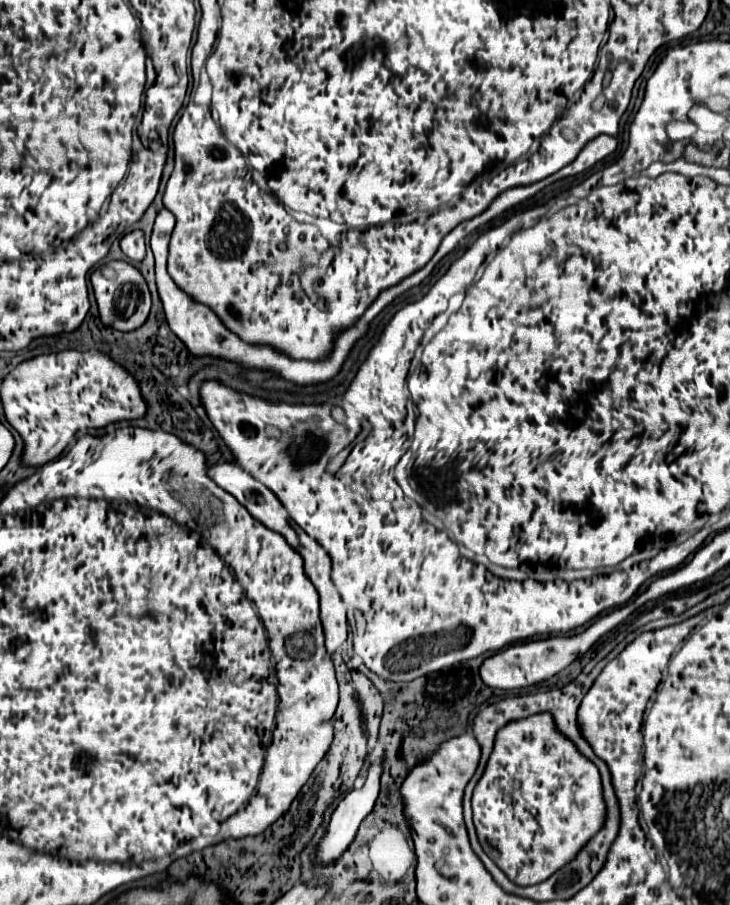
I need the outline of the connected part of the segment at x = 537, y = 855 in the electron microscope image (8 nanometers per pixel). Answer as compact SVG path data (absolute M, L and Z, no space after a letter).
M551 712L511 720L497 732L485 772L473 790L473 822L479 840L487 842L483 848L491 852L489 846L493 846L499 852L497 866L511 882L517 886L545 882L549 874L555 874L565 864L569 864L579 854L579 850L583 850L583 846L601 830L601 824L607 818L605 812L607 808L597 766L585 758L577 746L557 728Z

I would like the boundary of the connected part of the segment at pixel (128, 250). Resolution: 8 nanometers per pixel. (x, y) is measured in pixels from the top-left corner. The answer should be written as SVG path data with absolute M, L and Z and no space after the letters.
M133 230L121 238L121 250L127 254L133 262L141 262L145 258L145 240L141 230Z

